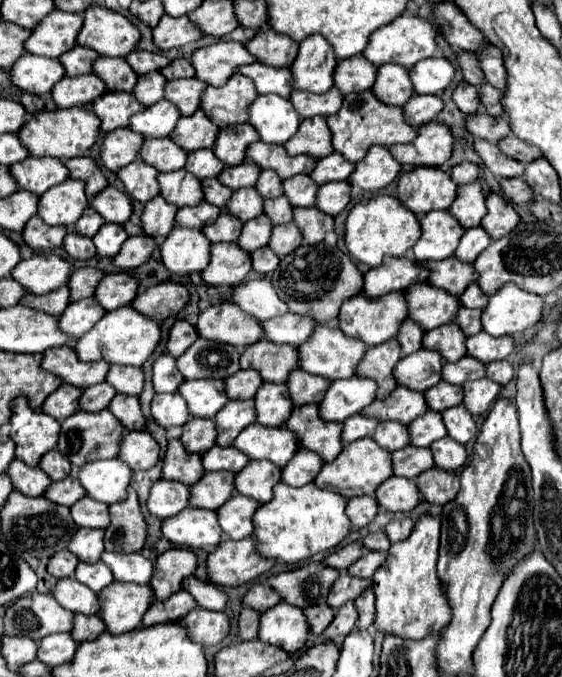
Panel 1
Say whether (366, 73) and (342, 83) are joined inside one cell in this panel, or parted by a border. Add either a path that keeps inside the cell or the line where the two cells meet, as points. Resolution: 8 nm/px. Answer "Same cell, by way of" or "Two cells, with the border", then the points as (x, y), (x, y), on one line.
Same cell, by way of (354, 78)

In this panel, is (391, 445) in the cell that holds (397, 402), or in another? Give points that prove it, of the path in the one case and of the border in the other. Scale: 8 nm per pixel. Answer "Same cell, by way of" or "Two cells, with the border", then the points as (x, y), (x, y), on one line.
Two cells, with the border (379, 422), (392, 420), (399, 421), (400, 423), (405, 423), (406, 425), (408, 425)

